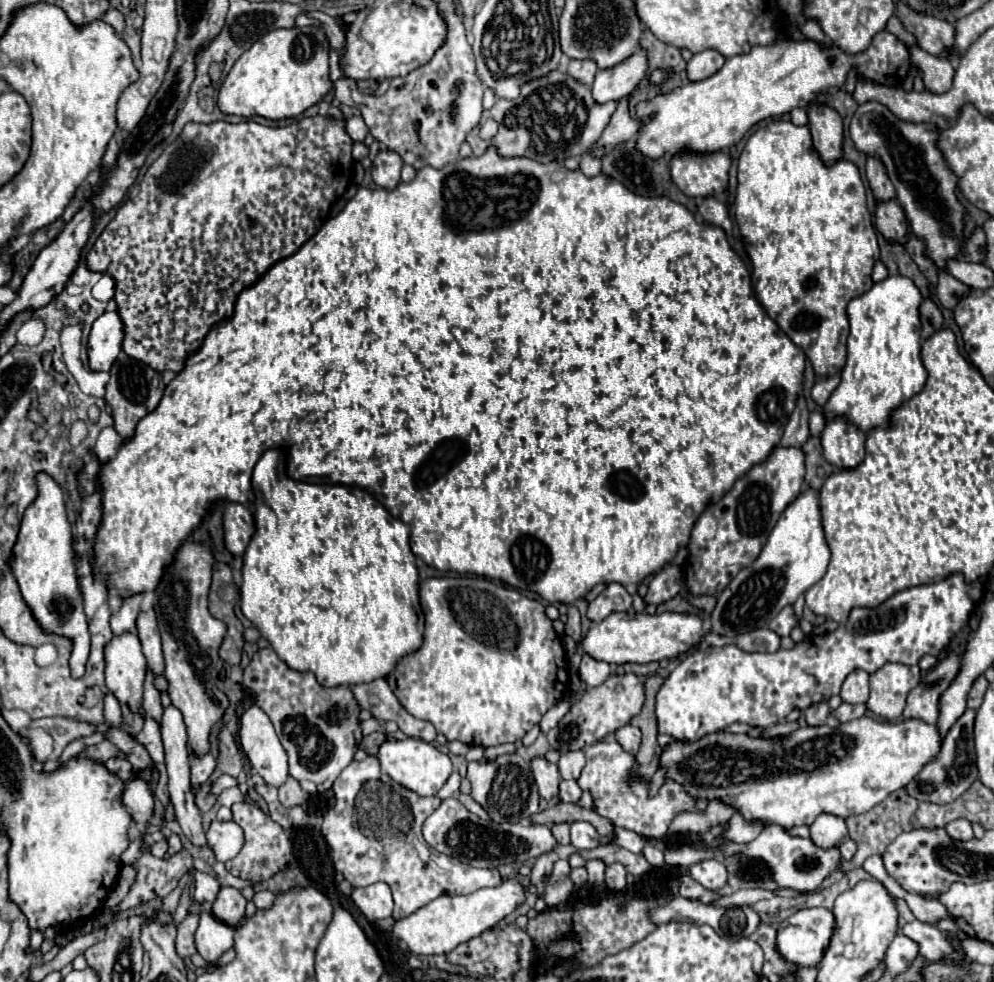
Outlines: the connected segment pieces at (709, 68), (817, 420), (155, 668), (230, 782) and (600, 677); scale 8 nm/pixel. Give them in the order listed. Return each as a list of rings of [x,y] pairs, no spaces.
[[[707,49],[701,53],[695,53],[693,59],[687,63],[687,77],[691,81],[701,81],[717,73],[725,63],[725,57],[719,51]]]
[[[815,409],[815,411],[811,413],[811,417],[809,417],[811,435],[821,435],[823,427],[825,427],[825,417],[823,417],[823,413],[819,413],[819,409]]]
[[[153,609],[141,611],[137,617],[137,635],[143,645],[143,655],[147,659],[149,669],[155,673],[155,685],[159,691],[167,689],[167,681],[163,679],[163,651],[161,651],[161,635],[157,627],[157,619]]]
[[[227,774],[221,775],[213,784],[211,788],[211,793],[215,795],[219,795],[225,787],[237,786],[238,779],[233,778]]]
[[[583,653],[583,661],[581,661],[581,667],[579,667],[579,675],[581,675],[581,679],[589,687],[597,687],[597,685],[601,685],[611,675],[611,665],[605,663],[605,661],[597,661],[591,655]]]

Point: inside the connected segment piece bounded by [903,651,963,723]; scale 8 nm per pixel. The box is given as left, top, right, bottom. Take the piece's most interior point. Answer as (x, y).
(923, 702)

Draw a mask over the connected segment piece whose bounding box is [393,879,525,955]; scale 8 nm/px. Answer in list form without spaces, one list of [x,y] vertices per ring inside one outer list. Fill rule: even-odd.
[[[503,879],[497,887],[479,889],[471,895],[457,897],[439,897],[429,905],[421,907],[417,913],[395,921],[393,937],[407,943],[409,949],[417,955],[437,955],[449,953],[453,947],[465,943],[465,939],[473,939],[485,933],[489,927],[495,927],[507,915],[511,915],[519,905],[525,903],[525,887],[517,879]]]

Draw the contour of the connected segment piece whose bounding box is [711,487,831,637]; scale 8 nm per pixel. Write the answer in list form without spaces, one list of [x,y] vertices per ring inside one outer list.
[[[805,487],[781,513],[759,557],[741,569],[719,595],[717,607],[711,613],[713,631],[735,637],[739,633],[767,627],[769,619],[773,619],[785,605],[793,605],[801,593],[825,575],[829,555],[829,545],[821,525],[819,493],[813,487]]]

